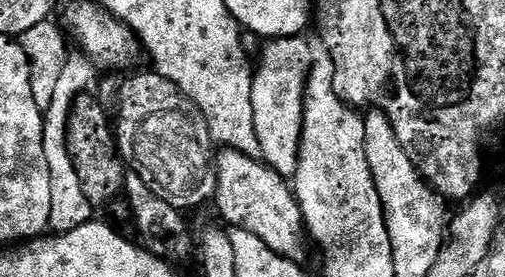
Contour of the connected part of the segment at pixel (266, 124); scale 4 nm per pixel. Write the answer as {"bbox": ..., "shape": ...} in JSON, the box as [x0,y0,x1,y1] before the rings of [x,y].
{"bbox":[252,37,314,181],"shape":[[[302,37],[269,40],[262,51],[262,60],[259,63],[257,60],[254,67],[254,80],[252,81],[252,115],[256,117],[256,139],[260,141],[258,155],[262,163],[287,181],[293,180],[298,168],[306,105],[306,82],[310,76],[310,63],[314,59],[311,44],[306,44],[304,40],[305,38]]]}

